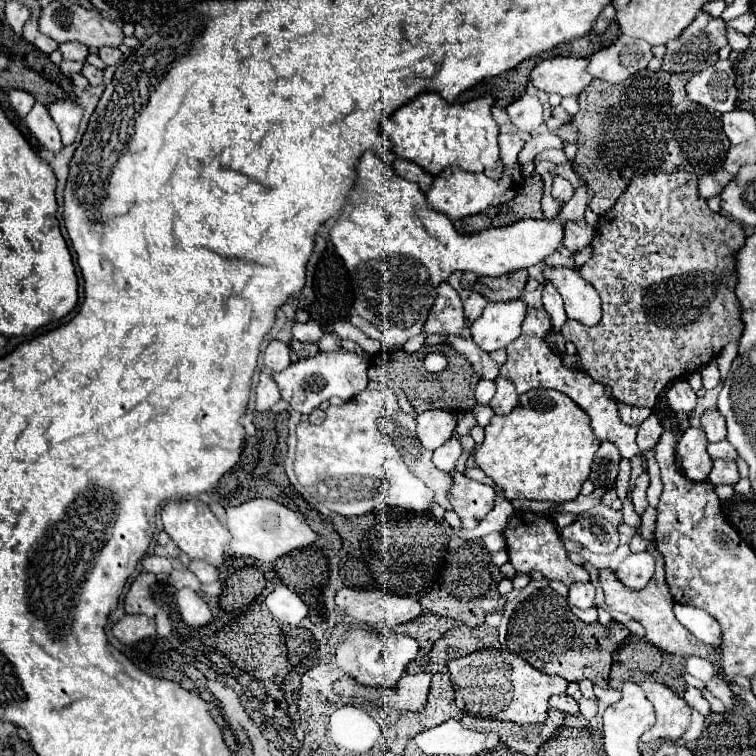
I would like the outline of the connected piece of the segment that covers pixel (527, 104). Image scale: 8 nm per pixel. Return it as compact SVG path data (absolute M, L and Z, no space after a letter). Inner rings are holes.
M528 93L522 95L520 99L516 99L512 105L508 105L506 111L510 115L510 121L522 133L532 133L544 123L540 99L534 95L528 95Z

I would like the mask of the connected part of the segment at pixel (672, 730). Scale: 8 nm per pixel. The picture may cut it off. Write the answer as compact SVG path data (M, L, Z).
M642 683L648 701L656 709L656 725L650 729L652 739L678 739L690 725L690 707L686 701L662 683Z

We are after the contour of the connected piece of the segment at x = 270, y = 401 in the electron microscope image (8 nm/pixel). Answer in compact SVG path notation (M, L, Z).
M262 373L258 387L256 387L256 409L258 411L268 411L274 403L280 401L280 393L278 387L272 379L270 373Z

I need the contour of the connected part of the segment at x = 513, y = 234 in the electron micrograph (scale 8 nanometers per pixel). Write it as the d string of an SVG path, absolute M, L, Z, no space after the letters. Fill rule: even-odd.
M366 151L356 167L356 185L348 195L348 205L332 227L330 239L350 273L354 311L380 329L384 347L402 349L410 337L422 331L436 287L450 273L472 271L484 277L500 277L544 261L562 245L566 223L584 219L586 199L586 185L580 183L574 197L550 221L522 219L508 227L460 235L446 215L428 207L418 183L402 179L392 163L376 151Z

